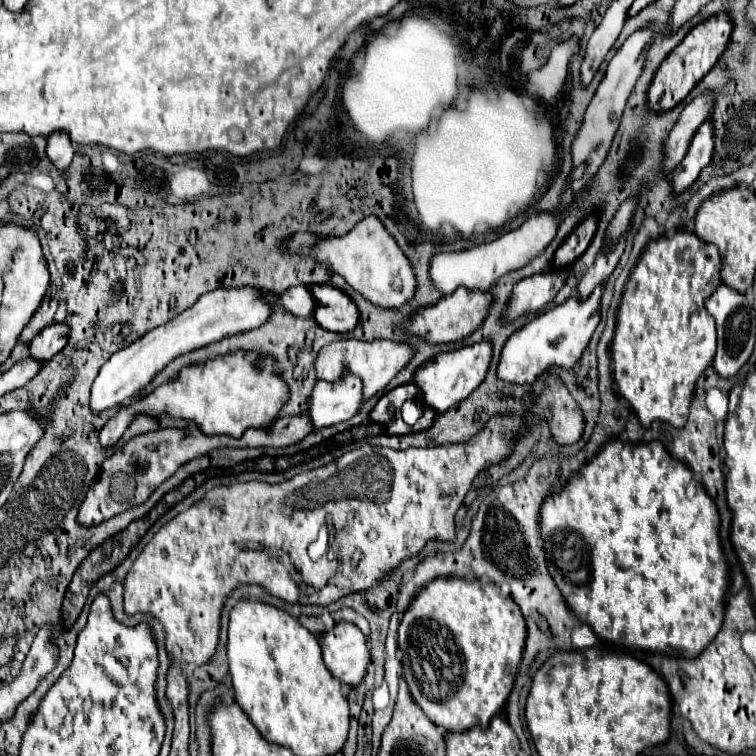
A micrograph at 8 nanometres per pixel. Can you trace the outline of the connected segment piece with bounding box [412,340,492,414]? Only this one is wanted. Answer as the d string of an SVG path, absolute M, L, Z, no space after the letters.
M482 340L482 342L466 346L466 348L438 354L436 358L428 360L422 368L418 368L418 374L414 374L412 382L420 388L422 402L442 414L444 410L458 404L462 398L470 396L478 388L478 384L486 376L490 360L492 360L492 344L490 344L490 340Z

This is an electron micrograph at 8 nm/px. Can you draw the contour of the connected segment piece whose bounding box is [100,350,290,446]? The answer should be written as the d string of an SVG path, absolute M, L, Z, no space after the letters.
M236 350L206 362L186 366L176 378L160 384L152 394L134 398L128 406L122 406L114 418L100 430L102 446L114 446L130 422L138 416L170 416L178 420L194 422L206 436L232 436L240 438L246 428L270 430L284 402L290 398L290 390L276 368L274 356L262 356L260 352Z

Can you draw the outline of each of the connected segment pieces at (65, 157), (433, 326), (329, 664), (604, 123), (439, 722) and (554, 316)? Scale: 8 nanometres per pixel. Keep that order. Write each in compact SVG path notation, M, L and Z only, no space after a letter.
M64 130L52 132L46 140L48 140L46 154L48 154L48 158L52 160L52 164L54 164L58 170L64 170L66 166L70 166L70 162L72 162L72 158L74 158L74 144L72 144L68 132L64 132Z
M456 288L452 294L442 296L434 306L426 306L424 310L418 310L408 322L408 332L414 336L420 336L422 340L426 340L430 344L462 340L462 338L470 336L484 322L492 300L494 300L492 290L480 292L480 290Z
M336 624L330 632L322 634L322 658L326 668L344 684L348 686L358 686L364 676L366 676L366 668L370 664L370 652L366 648L366 638L364 634L358 630L358 626L354 624Z
M652 28L638 30L624 42L624 46L614 54L614 62L608 64L606 74L604 74L604 78L602 78L602 82L600 82L588 110L586 110L586 114L584 114L582 126L578 128L576 138L572 142L572 168L576 168L580 164L586 164L586 172L584 172L584 176L580 180L570 180L568 182L572 194L576 194L576 196L588 184L588 180L596 174L596 170L600 168L600 164L604 162L604 158L606 158L606 154L610 150L610 142L612 142L612 138L614 138L614 134L618 130L626 98L630 96L630 90L634 88L634 84L636 84L636 80L638 80L638 76L642 72L646 50L648 50L652 34L658 34L658 32L652 30Z
M436 578L428 582L404 612L398 628L402 668L414 702L440 728L462 732L474 726L486 728L504 706L514 686L526 642L526 622L518 604L502 596L492 582L466 578Z
M598 284L586 298L574 292L562 304L536 314L526 326L516 330L504 344L498 378L512 384L534 384L534 380L550 368L574 368L600 320L600 294L602 284Z

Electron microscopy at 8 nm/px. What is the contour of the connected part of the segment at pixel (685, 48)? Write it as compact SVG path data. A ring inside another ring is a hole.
M726 14L712 16L696 24L686 34L686 38L664 58L658 72L654 74L652 84L648 88L648 98L646 98L648 108L652 112L666 112L668 108L674 108L676 104L680 104L688 96L688 92L702 80L702 76L708 74L710 68L720 60L722 52L730 42L730 34L732 34L732 22L728 20Z

